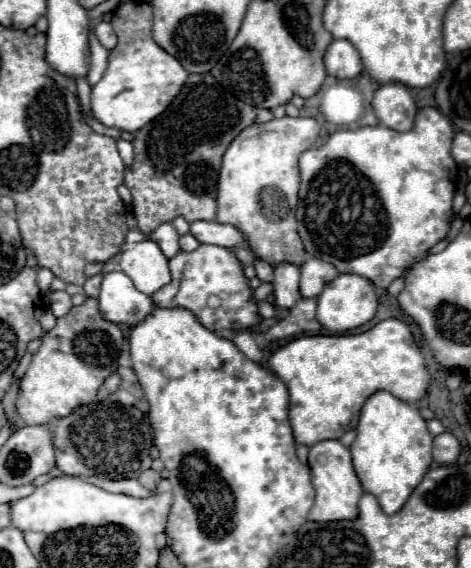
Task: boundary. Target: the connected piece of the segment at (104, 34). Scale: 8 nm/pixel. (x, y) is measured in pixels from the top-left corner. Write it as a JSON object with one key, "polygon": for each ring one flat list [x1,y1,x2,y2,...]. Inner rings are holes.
{"polygon":[[105,21,97,23,97,25,95,25,95,35,97,35,99,43,101,43,105,49,113,49,113,47,117,45,117,35,115,35,111,23,105,23]]}

